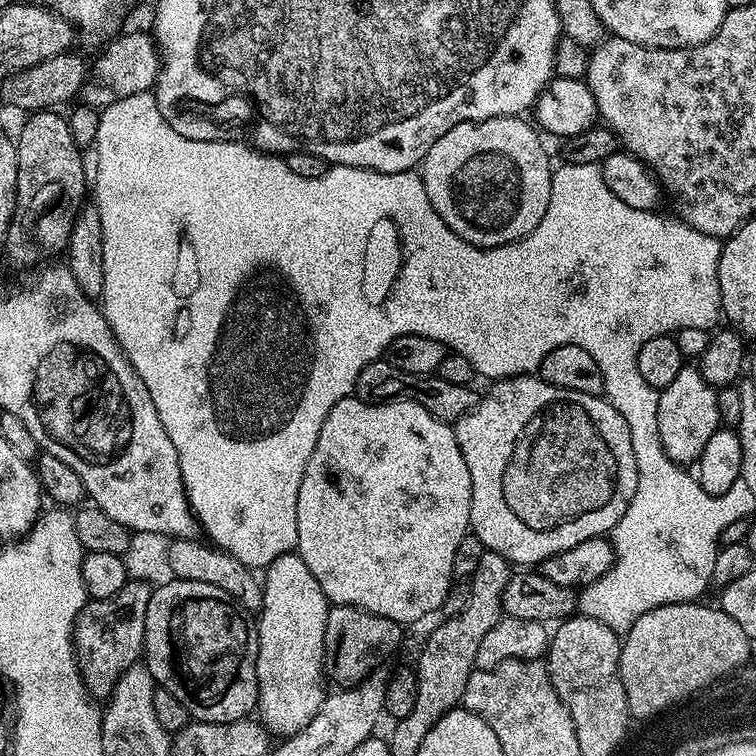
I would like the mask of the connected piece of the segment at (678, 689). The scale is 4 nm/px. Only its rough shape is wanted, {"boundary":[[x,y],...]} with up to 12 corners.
{"boundary":[[704,602],[623,633],[632,708],[650,713],[733,665],[750,638]]}

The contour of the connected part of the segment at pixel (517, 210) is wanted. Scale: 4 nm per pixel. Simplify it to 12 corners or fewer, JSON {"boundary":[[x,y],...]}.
{"boundary":[[520,116],[424,155],[442,222],[479,248],[542,222],[554,164]]}

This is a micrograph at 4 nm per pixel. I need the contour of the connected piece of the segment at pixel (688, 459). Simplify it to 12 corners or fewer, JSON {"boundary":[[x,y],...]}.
{"boundary":[[699,367],[659,389],[658,436],[695,465],[721,427],[717,389]]}

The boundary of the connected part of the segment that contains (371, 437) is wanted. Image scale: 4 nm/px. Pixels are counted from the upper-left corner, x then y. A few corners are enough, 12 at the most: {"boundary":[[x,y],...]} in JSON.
{"boundary":[[335,404],[295,551],[333,605],[438,611],[470,532],[453,425]]}

